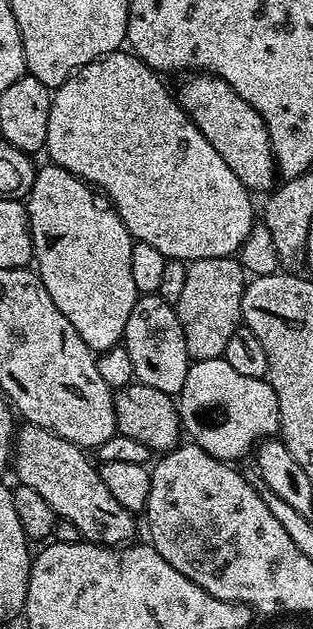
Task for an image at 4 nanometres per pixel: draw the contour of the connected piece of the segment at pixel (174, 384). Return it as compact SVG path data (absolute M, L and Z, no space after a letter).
M157 293L138 297L128 316L124 345L128 356L132 356L132 368L137 381L148 384L148 388L160 388L160 392L171 396L181 392L192 359L186 351L184 328L180 328L178 311L171 303Z

